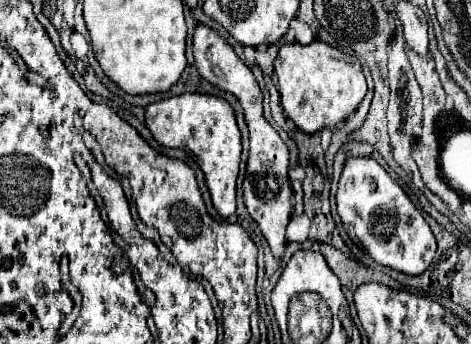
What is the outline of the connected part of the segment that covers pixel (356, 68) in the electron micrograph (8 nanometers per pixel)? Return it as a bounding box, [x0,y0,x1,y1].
[275,39,367,133]

